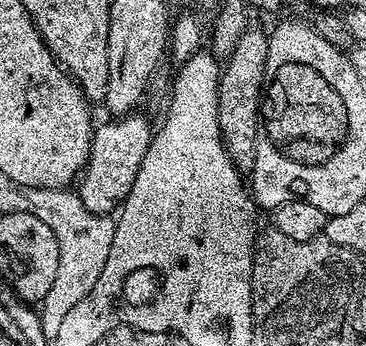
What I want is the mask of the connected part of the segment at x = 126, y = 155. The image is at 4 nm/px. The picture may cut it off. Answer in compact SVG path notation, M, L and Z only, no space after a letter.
M143 113L111 117L108 120L108 123L103 123L100 127L98 124L94 128L91 136L91 156L77 183L77 194L81 197L85 209L98 215L111 215L116 208L125 202L129 189L133 189L133 181L137 181L137 169L141 169L141 161L145 161L145 153L149 149L153 134L153 126L151 127L149 121L151 119Z

